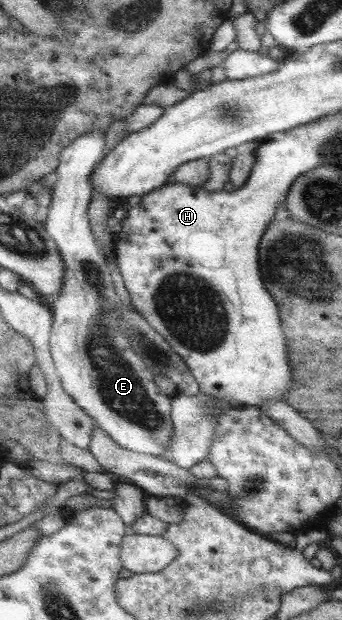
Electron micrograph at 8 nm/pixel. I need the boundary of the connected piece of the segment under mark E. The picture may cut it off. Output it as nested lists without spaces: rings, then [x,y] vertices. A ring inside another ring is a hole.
[[[89,130],[77,138],[60,154],[60,164],[56,169],[57,181],[53,185],[47,231],[55,238],[66,263],[66,281],[63,291],[49,300],[55,317],[51,335],[51,351],[65,391],[87,411],[95,425],[107,433],[119,447],[129,452],[139,452],[162,457],[165,446],[173,432],[170,416],[170,401],[173,396],[161,392],[153,382],[154,374],[146,367],[145,361],[130,347],[130,340],[119,332],[118,296],[113,288],[111,273],[100,253],[100,247],[90,230],[89,205],[93,197],[90,175],[103,157],[106,131]]]

